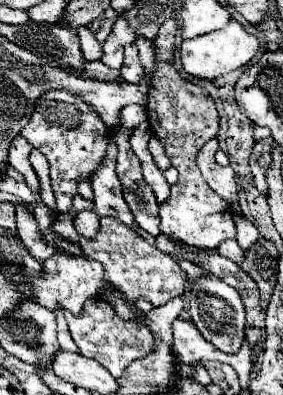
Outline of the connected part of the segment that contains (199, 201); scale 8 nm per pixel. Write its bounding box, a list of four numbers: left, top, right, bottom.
[148,19,235,249]

